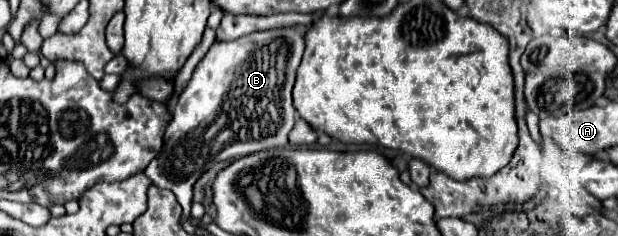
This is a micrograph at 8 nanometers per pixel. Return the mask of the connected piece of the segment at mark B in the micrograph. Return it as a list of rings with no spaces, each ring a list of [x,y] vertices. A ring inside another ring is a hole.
[[[298,25],[286,29],[258,31],[234,41],[214,41],[208,53],[196,65],[186,89],[172,105],[172,121],[164,131],[162,151],[152,159],[152,163],[144,171],[152,181],[152,185],[168,189],[176,195],[186,215],[190,215],[192,185],[204,171],[208,171],[220,161],[244,157],[262,149],[288,145],[288,133],[296,123],[296,109],[292,105],[292,87],[296,69],[304,53],[304,33],[306,29]]]

